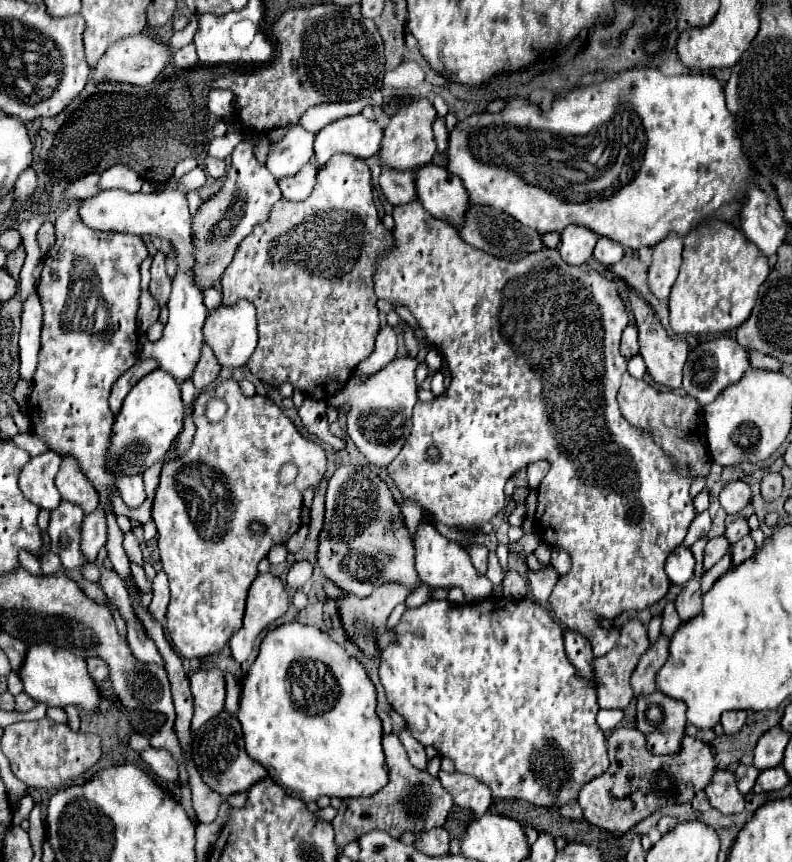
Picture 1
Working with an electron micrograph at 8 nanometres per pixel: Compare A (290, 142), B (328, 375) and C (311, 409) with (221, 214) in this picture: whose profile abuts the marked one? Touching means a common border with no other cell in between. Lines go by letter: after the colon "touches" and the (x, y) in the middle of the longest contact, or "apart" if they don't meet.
A: touches (270, 173)
B: touches (248, 235)
C: apart

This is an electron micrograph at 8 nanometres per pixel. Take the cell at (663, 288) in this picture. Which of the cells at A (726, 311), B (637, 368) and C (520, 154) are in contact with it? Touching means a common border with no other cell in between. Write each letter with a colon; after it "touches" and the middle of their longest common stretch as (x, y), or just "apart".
A: touches (679, 269)
B: apart
C: touches (666, 235)

